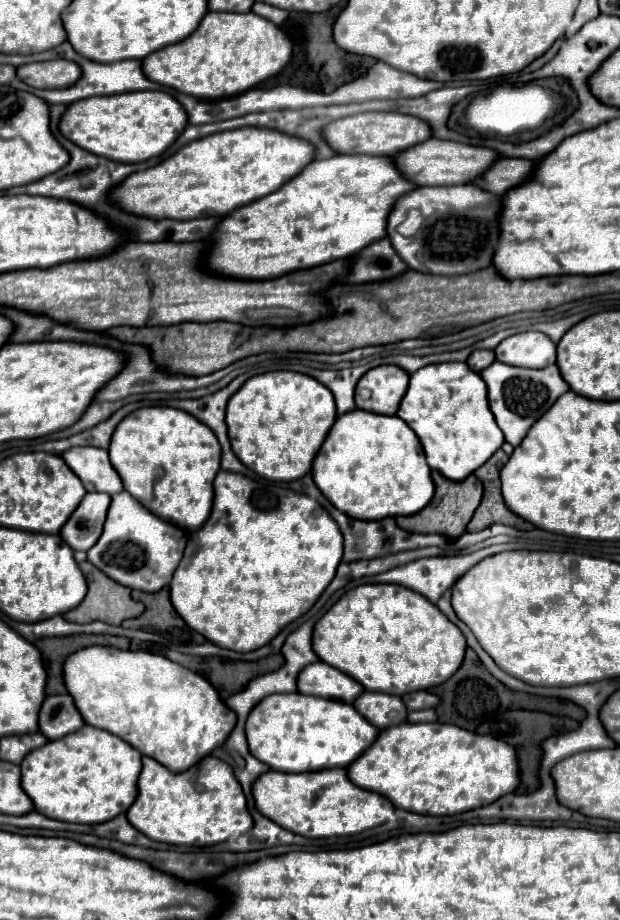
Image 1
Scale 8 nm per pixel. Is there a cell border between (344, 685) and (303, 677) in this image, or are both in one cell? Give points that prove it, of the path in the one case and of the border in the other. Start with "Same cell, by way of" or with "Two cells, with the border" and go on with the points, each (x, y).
Same cell, by way of (343, 681), (325, 682), (317, 671)

